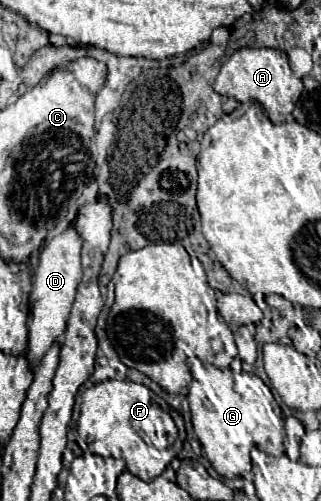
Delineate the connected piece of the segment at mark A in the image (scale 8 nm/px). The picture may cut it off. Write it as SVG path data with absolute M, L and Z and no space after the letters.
M242 47L238 49L220 69L216 81L214 81L214 91L226 97L232 97L240 103L246 101L258 101L262 103L262 107L266 109L266 115L270 117L270 121L274 125L286 120L294 105L300 99L302 93L302 81L292 73L290 63L288 63L288 55L280 49L272 49L272 47L260 47L260 49L252 49L252 47Z

